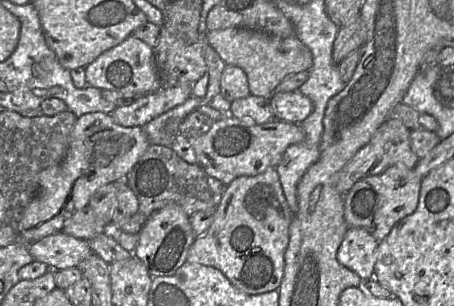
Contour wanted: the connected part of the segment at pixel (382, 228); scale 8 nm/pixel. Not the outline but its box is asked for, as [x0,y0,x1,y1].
[344,165,421,242]

